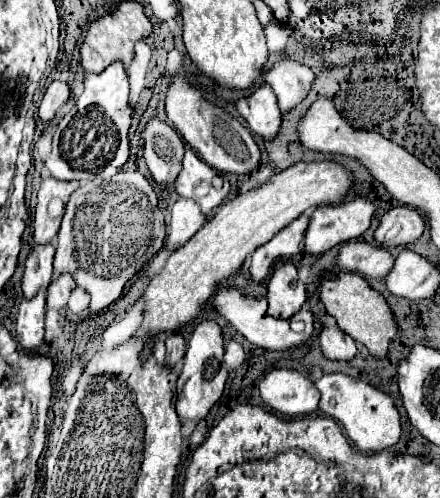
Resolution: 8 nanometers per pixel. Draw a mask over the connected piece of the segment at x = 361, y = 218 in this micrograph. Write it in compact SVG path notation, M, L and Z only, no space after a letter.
M353 198L353 200L345 200L337 206L319 206L311 218L309 218L309 226L305 230L305 252L311 256L319 256L323 252L327 252L333 246L339 246L343 242L355 240L359 238L371 224L371 218L375 214L375 204L369 202L367 198Z

